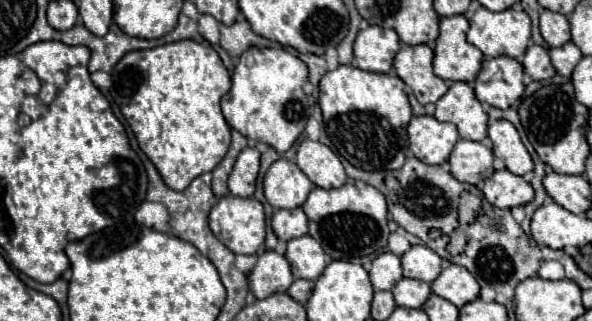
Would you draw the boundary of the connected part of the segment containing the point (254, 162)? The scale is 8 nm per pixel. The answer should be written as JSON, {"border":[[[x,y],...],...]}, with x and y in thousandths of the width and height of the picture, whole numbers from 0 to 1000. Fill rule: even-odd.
{"border":[[[427,458],[407,470],[397,502],[397,520],[387,545],[387,595],[400,614],[424,614],[431,601],[431,570],[438,545],[441,477]]]}

